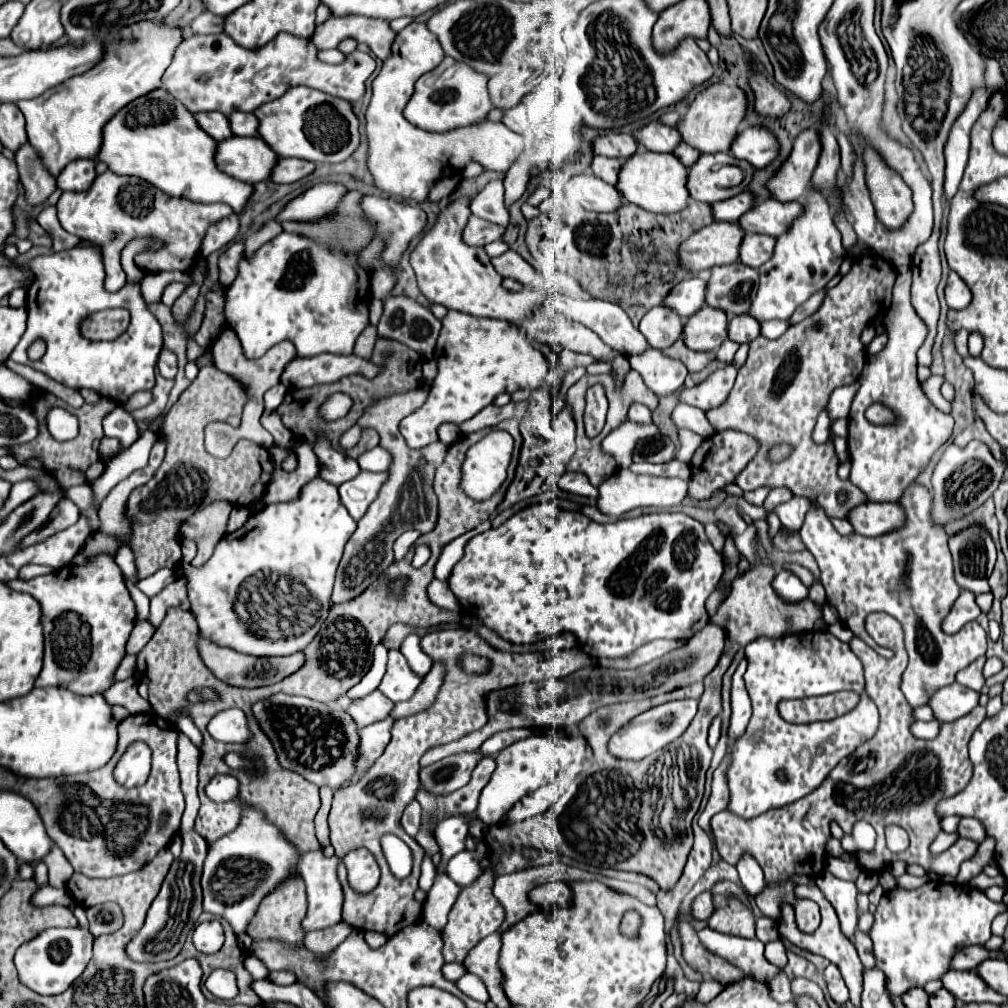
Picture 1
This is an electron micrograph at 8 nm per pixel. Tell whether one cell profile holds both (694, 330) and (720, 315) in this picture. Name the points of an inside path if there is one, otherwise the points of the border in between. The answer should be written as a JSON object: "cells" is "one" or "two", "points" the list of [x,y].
{"cells":"one","points":[[708,324]]}

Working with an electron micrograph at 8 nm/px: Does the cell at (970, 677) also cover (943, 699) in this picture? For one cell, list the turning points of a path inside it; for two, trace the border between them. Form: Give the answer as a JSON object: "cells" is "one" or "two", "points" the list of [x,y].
{"cells":"two","points":[[956,681],[958,684],[966,686],[966,688],[969,690],[976,690],[977,692],[981,692]]}

